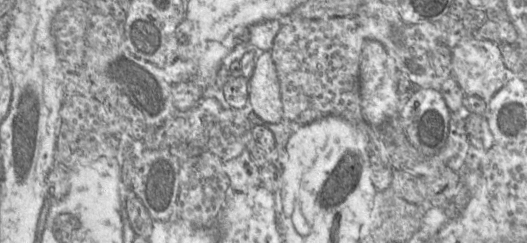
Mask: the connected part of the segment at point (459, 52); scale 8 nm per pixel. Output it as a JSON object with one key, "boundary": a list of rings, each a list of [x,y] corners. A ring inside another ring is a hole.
{"boundary":[[[467,36],[452,49],[452,76],[465,95],[489,101],[508,81],[501,46],[490,40]]]}

